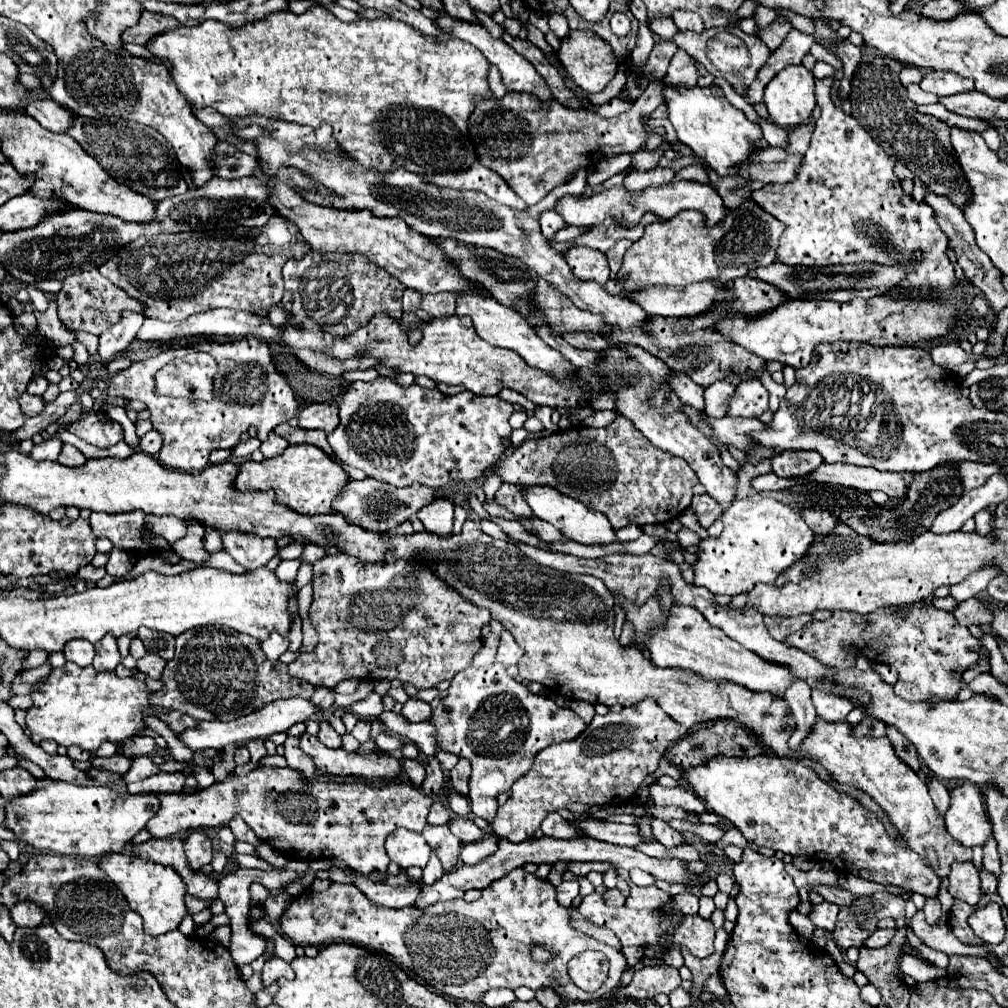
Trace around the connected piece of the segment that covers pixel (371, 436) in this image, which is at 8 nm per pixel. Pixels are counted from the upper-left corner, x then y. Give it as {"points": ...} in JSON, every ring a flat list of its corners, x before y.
{"points":[[378,376,372,382,350,384,340,404,340,426,328,434,328,442,342,464,360,468,366,472,366,476,376,480,400,488,414,482,430,488,444,488,452,482,476,480,498,464,498,458,502,458,506,452,504,440,512,434,512,426,508,424,512,412,514,406,498,396,478,396,470,394,468,390,446,396,440,390,428,390,416,382,404,388,394,378]]}

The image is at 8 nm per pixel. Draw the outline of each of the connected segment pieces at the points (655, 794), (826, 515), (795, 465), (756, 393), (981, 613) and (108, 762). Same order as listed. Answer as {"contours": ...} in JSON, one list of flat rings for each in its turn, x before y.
{"contours":[[[652,784,650,796,656,806,678,806,688,812,706,812,706,806,700,798,692,794,690,788,686,786,676,786,676,788,662,788,660,784]],[[810,506,806,510,800,510,800,514,802,514,804,522,810,526,810,530,814,530,814,534,818,534,818,536,826,536,836,526,834,516,822,506]],[[790,450,772,458,772,470,780,478,806,476,822,464,823,458,816,450]],[[744,380,738,384,736,394,730,400,728,416,752,416,758,418,768,410,768,392,758,380]],[[970,598,966,602,960,602,958,608,954,610,954,618,962,626,970,626,970,624,990,626,990,614,986,614,986,610,982,610,982,606,978,606,978,598]],[[116,754,112,758,92,758,92,764,94,768,98,770,110,770,110,772,116,772,116,774,126,774,132,766,132,760,122,756,122,754]]]}

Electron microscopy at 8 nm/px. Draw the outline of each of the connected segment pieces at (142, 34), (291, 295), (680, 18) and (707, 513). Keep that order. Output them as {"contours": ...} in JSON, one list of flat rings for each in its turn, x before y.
{"contours":[[[144,12,140,22,122,34,122,40,146,46,146,42,150,42,154,34,162,34,162,30,174,30,174,28,178,28,178,22,174,22,170,16]],[[312,250,300,260,288,260,282,278,286,284,286,312,294,316,294,324,298,326,320,326,328,332,338,346,332,358,348,360,354,356,354,348,346,342,346,334,352,334,358,326,370,322,374,314,384,312,390,314,390,318,402,318,402,292,406,286,396,278,390,278,390,274,380,266,374,266,374,262,366,262,362,254,318,254]],[[676,10,676,12,672,14,672,20,676,22,678,30,704,30,702,18,698,18,698,14,694,14,694,12]],[[708,494,702,496,694,496,692,504,690,504,692,512,698,516,698,522,702,528,708,528,716,518,720,518,722,508,718,506,718,502,714,502]]]}

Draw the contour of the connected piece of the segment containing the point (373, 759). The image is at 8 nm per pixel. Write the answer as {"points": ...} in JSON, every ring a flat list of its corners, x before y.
{"points":[[302,734,300,750,312,758,318,774,334,774,336,776,356,776,368,780,396,780,402,774,402,762,386,752,346,752,344,748,330,750,316,736]]}

